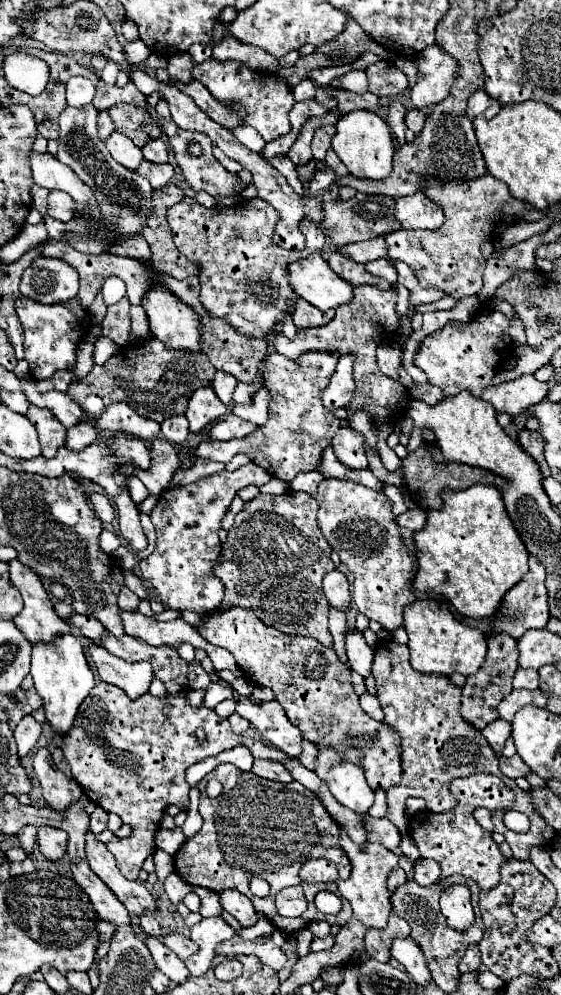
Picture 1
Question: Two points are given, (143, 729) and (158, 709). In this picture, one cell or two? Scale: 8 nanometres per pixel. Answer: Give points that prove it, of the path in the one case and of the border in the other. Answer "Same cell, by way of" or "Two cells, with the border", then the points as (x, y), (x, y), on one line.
Same cell, by way of (158, 724)

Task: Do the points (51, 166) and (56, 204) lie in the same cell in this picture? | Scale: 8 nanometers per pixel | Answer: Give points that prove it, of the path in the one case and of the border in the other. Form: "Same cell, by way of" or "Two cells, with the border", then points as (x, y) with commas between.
Two cells, with the border (50, 190), (61, 190), (64, 191), (66, 194), (69, 194), (70, 198), (74, 199), (74, 210), (76, 213)

